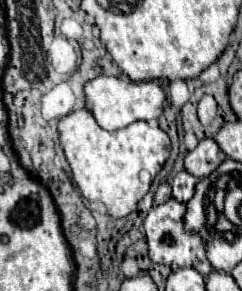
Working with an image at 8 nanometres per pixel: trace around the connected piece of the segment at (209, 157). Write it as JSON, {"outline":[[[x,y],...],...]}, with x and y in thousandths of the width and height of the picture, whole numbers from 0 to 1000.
{"outline":[[[839,478],[822,498],[764,533],[764,588],[806,608],[855,608],[888,588],[913,553],[930,553],[930,526],[880,478]]]}

